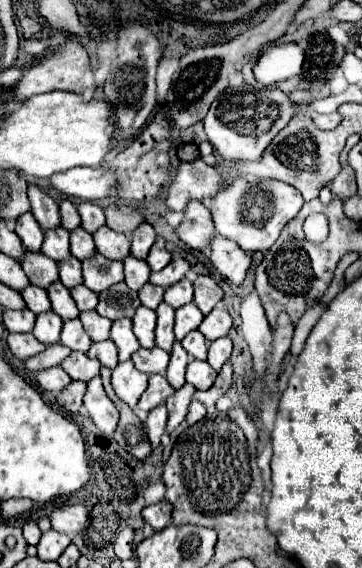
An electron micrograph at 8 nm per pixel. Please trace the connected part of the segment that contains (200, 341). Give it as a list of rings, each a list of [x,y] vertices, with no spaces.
[[[194,330],[194,332],[190,332],[184,340],[182,340],[182,346],[184,346],[184,350],[188,352],[188,356],[190,358],[196,358],[196,360],[206,360],[206,340],[204,340],[204,336],[198,332],[198,330]]]

